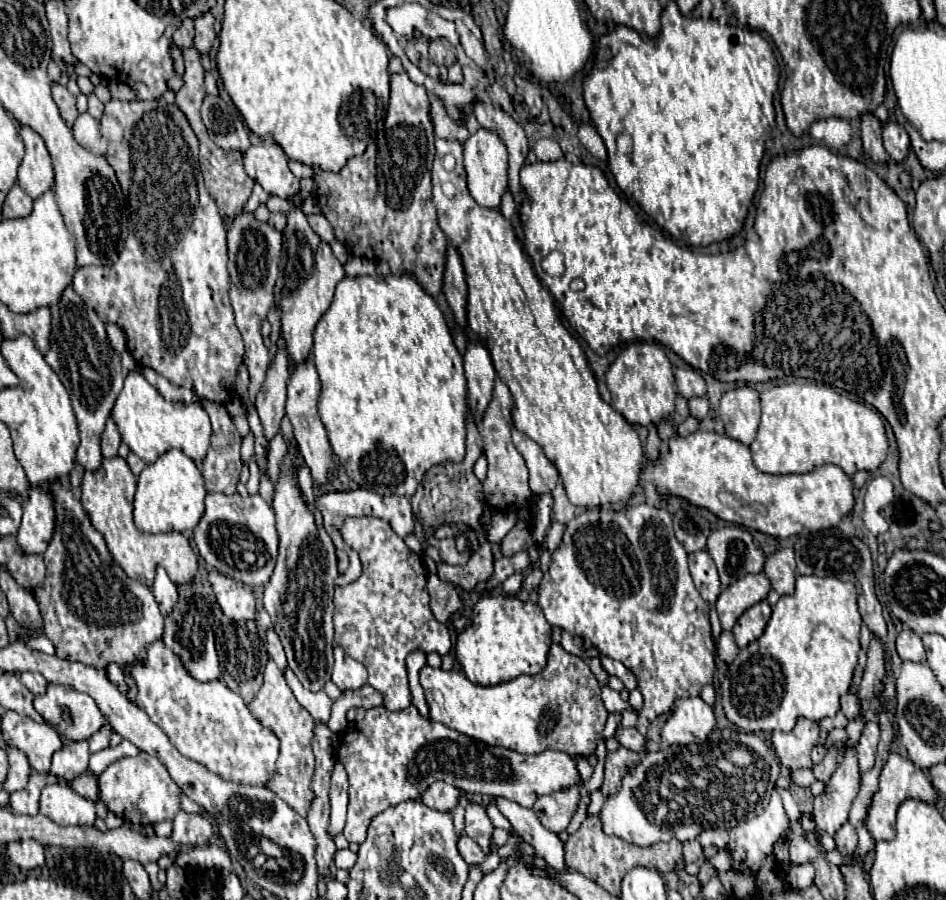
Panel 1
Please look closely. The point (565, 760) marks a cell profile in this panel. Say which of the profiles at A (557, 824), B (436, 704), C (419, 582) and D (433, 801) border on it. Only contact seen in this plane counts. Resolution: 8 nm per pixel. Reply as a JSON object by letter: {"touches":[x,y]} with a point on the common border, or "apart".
{"A":{"touches":[553,792]},"B":{"touches":[498,745]},"C":{"touches":[396,709]},"D":{"touches":[443,781]}}

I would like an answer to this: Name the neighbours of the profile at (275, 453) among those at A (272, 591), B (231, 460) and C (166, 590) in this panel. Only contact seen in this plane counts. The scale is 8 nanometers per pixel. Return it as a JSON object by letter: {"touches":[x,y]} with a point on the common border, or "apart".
{"A":{"touches":[280,466]},"B":"apart","C":"apart"}

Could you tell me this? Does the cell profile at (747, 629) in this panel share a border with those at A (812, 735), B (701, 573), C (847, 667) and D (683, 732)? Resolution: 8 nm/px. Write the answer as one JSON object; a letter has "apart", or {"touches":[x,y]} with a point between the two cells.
{"A":"apart","B":"apart","C":{"touches":[762,633]},"D":"apart"}

